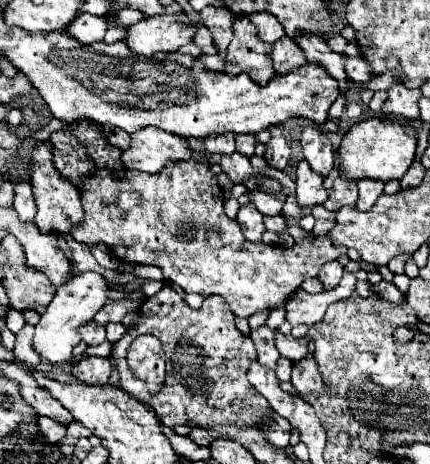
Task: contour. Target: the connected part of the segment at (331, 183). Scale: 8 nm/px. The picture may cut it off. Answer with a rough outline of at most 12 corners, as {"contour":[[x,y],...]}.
{"contour":[[339,160],[325,178],[327,210],[355,206],[357,182],[343,182]]}

